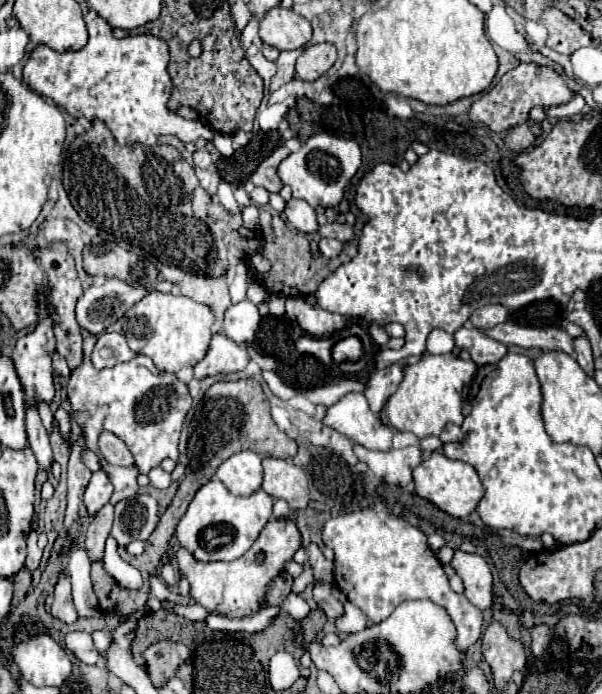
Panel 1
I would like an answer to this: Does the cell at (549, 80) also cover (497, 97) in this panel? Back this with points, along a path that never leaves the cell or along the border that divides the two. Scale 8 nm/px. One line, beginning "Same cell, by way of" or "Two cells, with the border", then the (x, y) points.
Same cell, by way of (528, 89), (501, 94)

